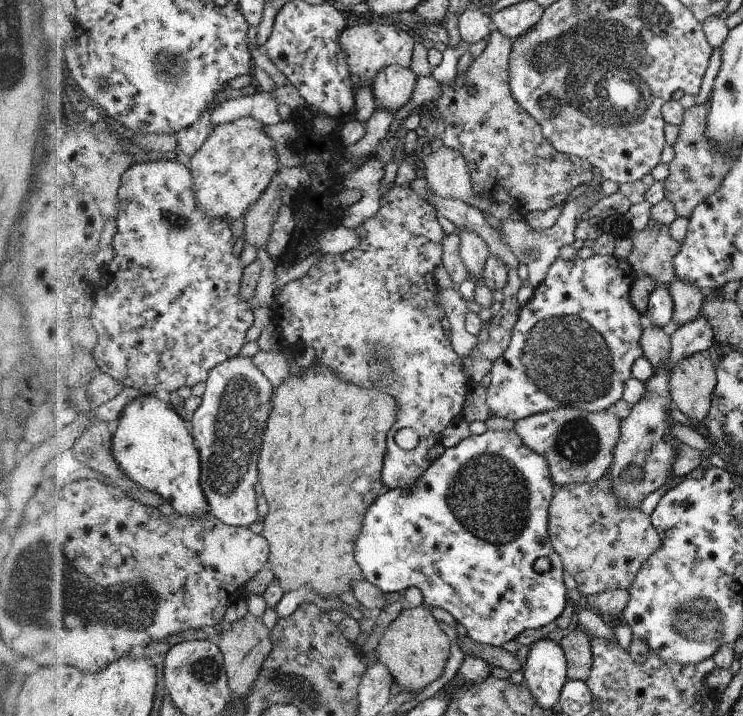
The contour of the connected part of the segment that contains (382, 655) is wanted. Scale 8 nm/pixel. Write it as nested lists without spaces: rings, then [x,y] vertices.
[[[424,606],[406,609],[385,629],[374,660],[388,668],[395,691],[407,690],[416,697],[430,682],[442,676],[450,656],[450,641]]]

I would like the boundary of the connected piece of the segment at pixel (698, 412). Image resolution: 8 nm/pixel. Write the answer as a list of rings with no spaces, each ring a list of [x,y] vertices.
[[[708,350],[691,354],[670,372],[671,400],[680,412],[700,424],[710,412],[717,384],[718,371]]]

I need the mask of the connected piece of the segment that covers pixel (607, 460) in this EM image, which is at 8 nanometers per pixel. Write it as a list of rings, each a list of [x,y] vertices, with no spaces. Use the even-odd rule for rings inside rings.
[[[578,407],[534,413],[515,422],[514,430],[532,450],[544,455],[550,463],[551,478],[556,486],[594,482],[607,474],[615,462],[622,420],[614,411],[591,413]]]

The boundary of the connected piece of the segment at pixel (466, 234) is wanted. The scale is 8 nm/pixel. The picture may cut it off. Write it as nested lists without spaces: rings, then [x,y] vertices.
[[[466,229],[457,232],[460,237],[460,256],[470,278],[483,283],[481,272],[485,267],[485,262],[492,256],[489,246],[477,232]]]

